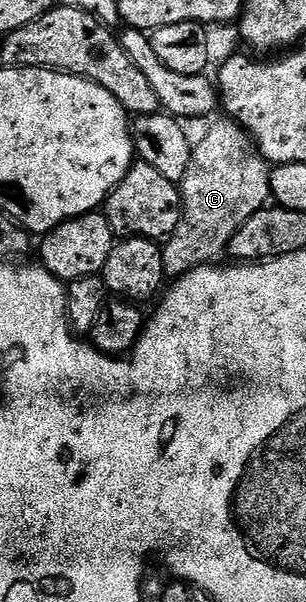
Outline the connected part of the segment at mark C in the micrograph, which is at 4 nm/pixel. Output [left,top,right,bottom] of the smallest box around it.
[162,119,272,279]

